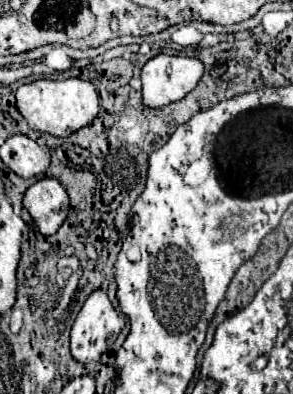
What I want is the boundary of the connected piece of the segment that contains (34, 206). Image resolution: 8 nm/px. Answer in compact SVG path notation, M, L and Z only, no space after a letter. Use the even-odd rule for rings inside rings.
M41 178L27 188L23 206L29 210L39 232L43 236L51 236L67 218L69 198L59 180Z

